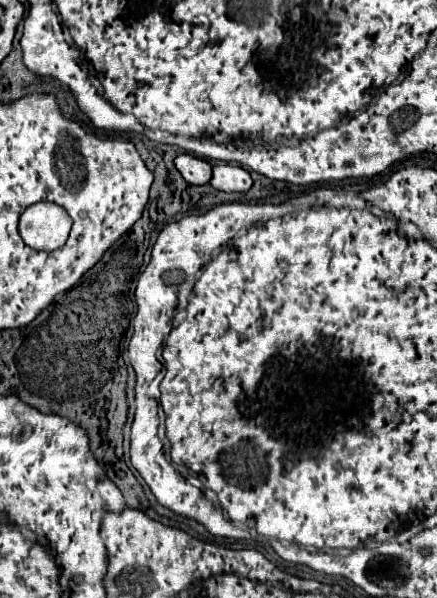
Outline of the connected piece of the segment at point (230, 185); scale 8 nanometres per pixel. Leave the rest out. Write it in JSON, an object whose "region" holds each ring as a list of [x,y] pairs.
{"region":[[[216,164],[212,168],[210,184],[212,184],[212,188],[222,190],[222,192],[246,192],[252,188],[252,178],[240,166]]]}

